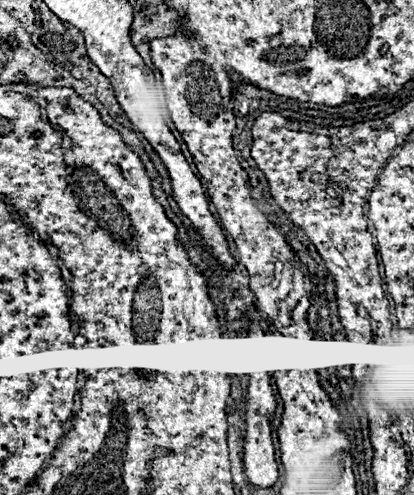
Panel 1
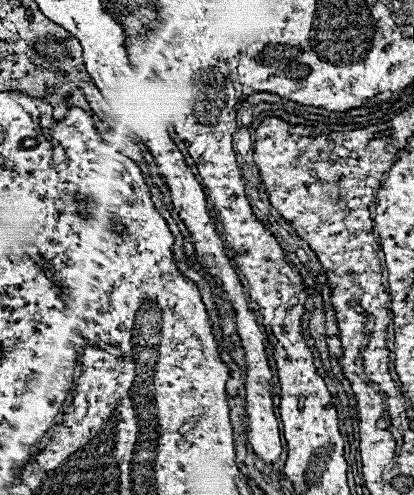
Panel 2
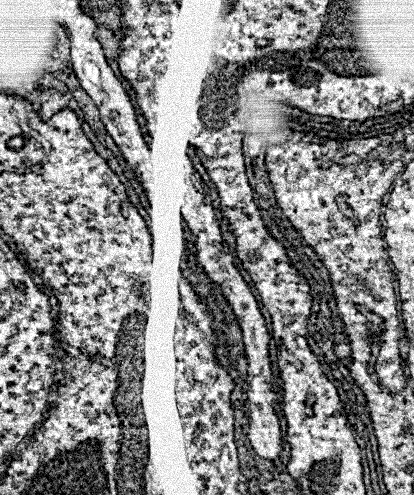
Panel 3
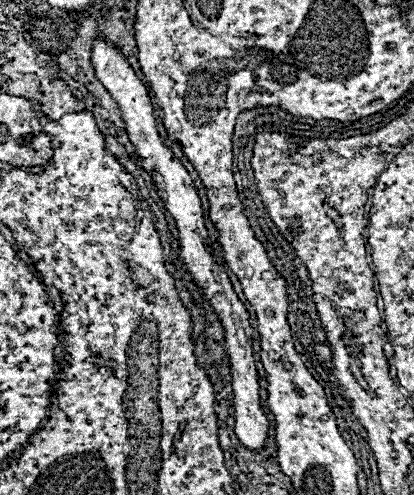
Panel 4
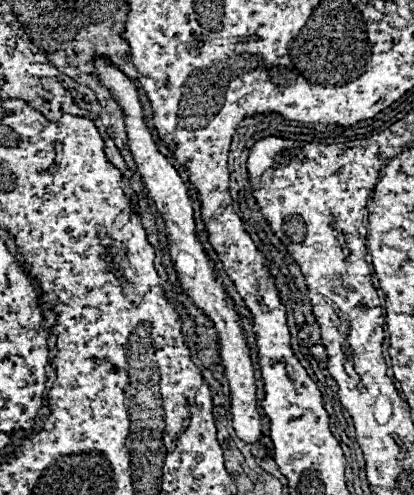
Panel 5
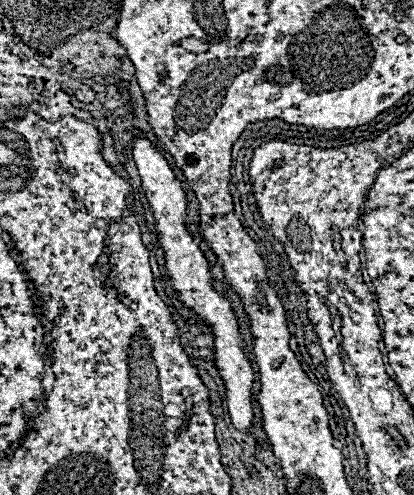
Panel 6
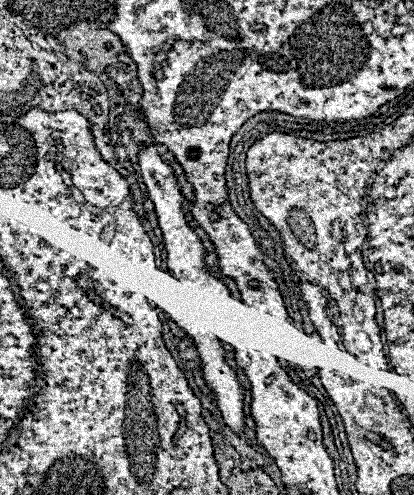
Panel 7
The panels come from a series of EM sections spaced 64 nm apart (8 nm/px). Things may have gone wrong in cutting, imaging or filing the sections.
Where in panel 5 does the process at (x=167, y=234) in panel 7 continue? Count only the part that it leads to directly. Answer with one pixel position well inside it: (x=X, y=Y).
(x=197, y=277)

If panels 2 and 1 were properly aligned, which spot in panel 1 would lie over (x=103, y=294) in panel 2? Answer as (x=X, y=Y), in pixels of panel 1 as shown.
(x=99, y=290)

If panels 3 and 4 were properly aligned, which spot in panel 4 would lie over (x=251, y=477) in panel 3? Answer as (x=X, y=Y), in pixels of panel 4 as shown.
(x=239, y=476)

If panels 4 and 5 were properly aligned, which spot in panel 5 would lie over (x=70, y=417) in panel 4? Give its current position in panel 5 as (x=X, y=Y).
(x=73, y=415)

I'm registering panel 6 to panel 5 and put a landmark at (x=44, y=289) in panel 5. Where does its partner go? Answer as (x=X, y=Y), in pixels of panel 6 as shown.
(x=48, y=293)

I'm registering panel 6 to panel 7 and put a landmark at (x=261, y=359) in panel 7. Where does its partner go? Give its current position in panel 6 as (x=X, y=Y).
(x=270, y=346)

